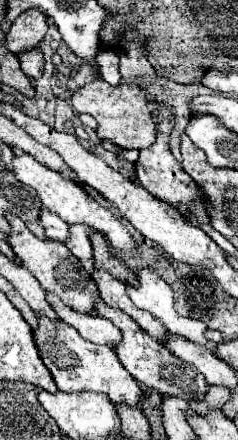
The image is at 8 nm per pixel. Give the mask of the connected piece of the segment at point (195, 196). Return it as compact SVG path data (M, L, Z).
M158 102L150 104L150 110L154 112L154 118L158 120L158 136L156 136L156 142L150 146L150 148L144 148L140 150L140 158L136 162L136 176L138 176L138 182L150 192L154 194L156 198L164 200L166 204L172 204L174 208L180 208L180 212L188 210L188 204L192 200L200 200L204 206L204 198L202 198L202 192L198 192L198 186L194 184L194 180L182 170L182 166L176 162L176 158L172 156L170 148L168 148L168 136L170 136L170 130L172 130L172 114L168 112L168 108L160 106Z

